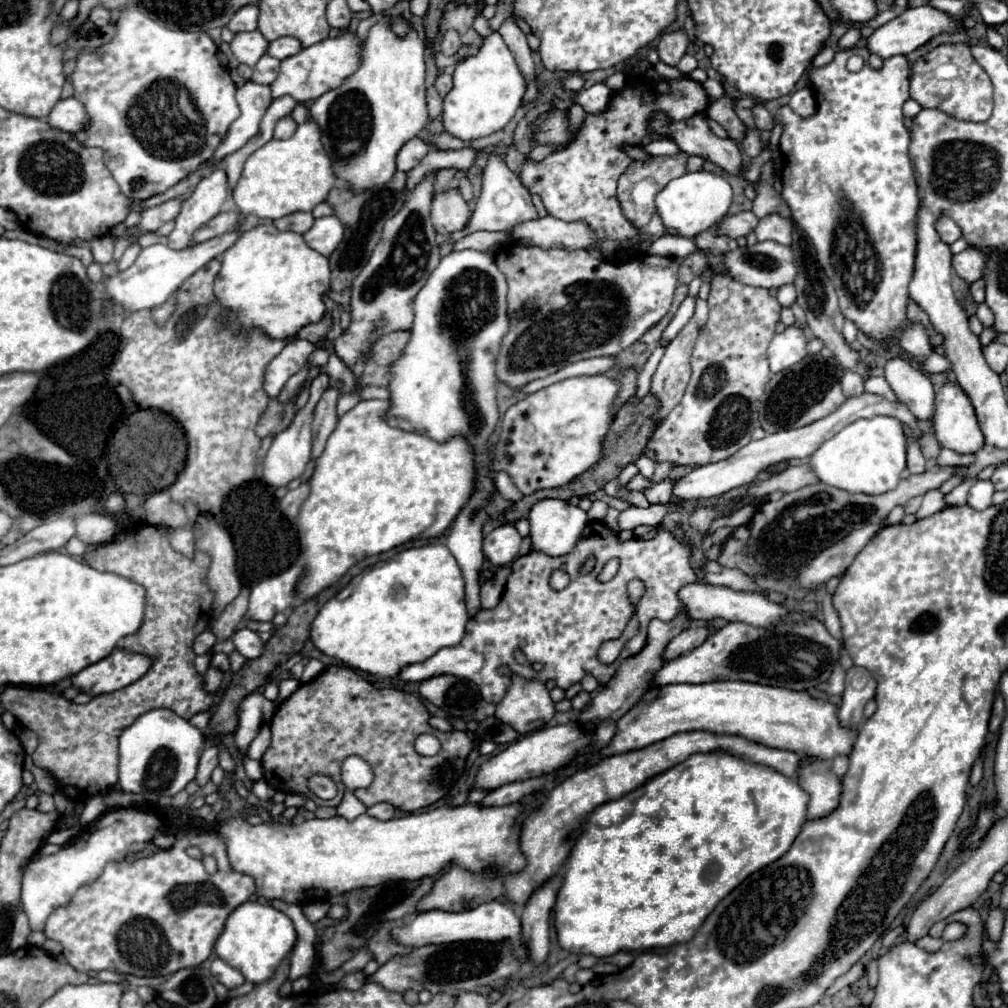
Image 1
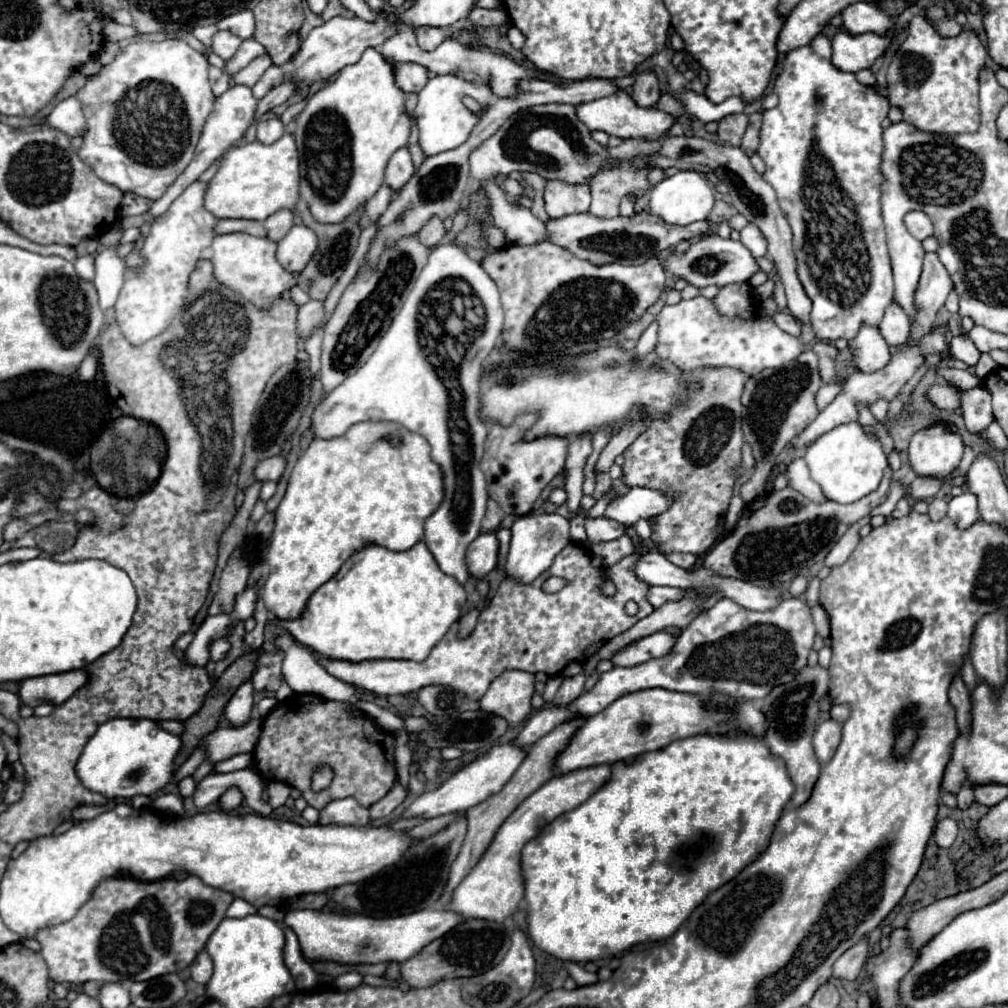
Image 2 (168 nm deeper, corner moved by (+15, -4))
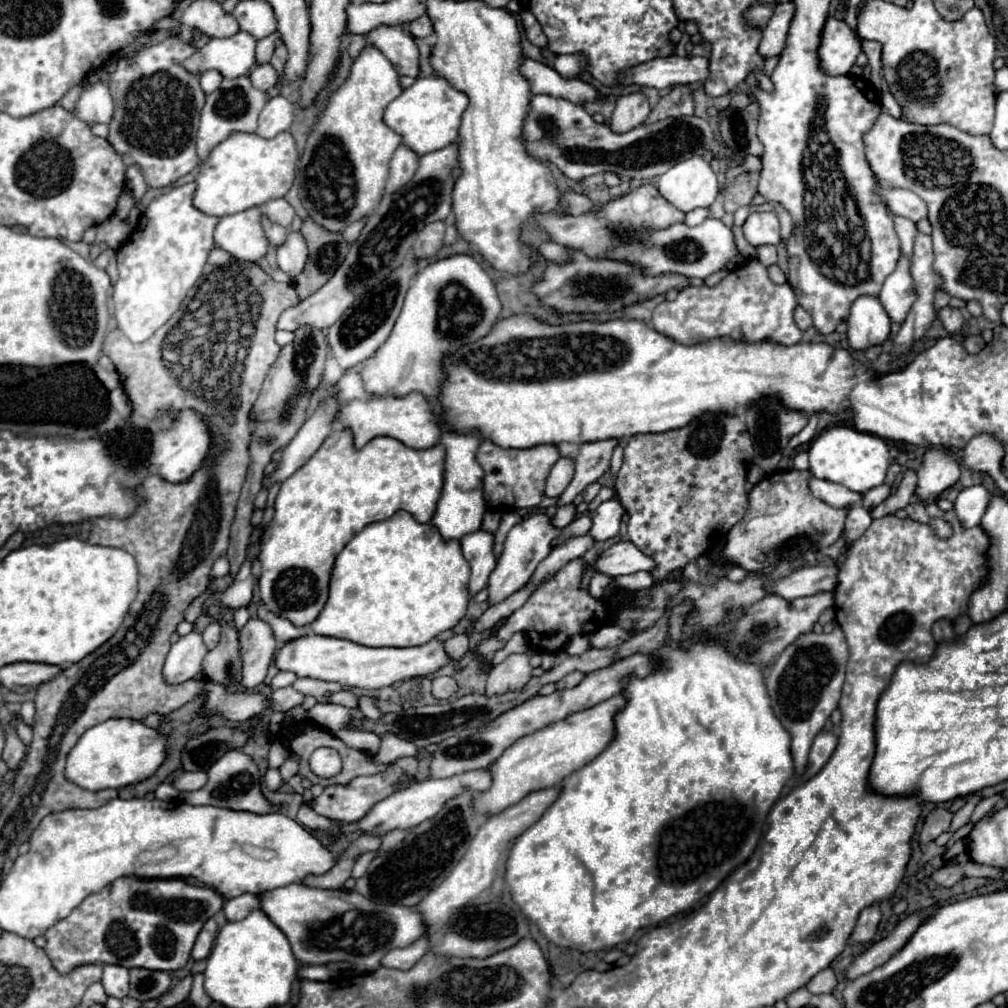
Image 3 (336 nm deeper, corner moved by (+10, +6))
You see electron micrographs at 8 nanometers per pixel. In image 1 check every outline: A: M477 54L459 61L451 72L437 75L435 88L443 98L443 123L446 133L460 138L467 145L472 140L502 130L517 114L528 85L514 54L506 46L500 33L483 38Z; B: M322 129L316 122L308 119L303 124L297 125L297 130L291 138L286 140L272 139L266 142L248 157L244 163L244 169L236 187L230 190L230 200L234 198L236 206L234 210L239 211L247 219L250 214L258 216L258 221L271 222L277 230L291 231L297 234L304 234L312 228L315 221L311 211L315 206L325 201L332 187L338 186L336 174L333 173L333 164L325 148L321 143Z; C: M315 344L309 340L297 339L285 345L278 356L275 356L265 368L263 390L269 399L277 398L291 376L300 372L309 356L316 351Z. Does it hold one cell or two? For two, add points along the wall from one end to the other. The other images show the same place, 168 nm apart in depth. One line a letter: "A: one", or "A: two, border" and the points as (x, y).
A: two, border (451, 72), (452, 84), (445, 98)
B: two, border (310, 212), (302, 210), (293, 211), (270, 221)
C: one

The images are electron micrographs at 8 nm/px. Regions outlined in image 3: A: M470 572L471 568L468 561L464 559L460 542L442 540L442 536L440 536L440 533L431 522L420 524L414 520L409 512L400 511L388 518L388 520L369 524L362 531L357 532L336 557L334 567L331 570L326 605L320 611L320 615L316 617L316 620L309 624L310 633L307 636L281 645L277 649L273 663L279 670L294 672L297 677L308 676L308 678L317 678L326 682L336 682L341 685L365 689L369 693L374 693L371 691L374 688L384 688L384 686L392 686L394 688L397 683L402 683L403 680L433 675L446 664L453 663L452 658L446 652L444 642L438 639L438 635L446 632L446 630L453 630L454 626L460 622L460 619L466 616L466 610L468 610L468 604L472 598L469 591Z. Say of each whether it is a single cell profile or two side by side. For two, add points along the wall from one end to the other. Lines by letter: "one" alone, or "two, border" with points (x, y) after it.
A: two, border (310, 632), (349, 639), (368, 646), (402, 647), (421, 645), (437, 637)

